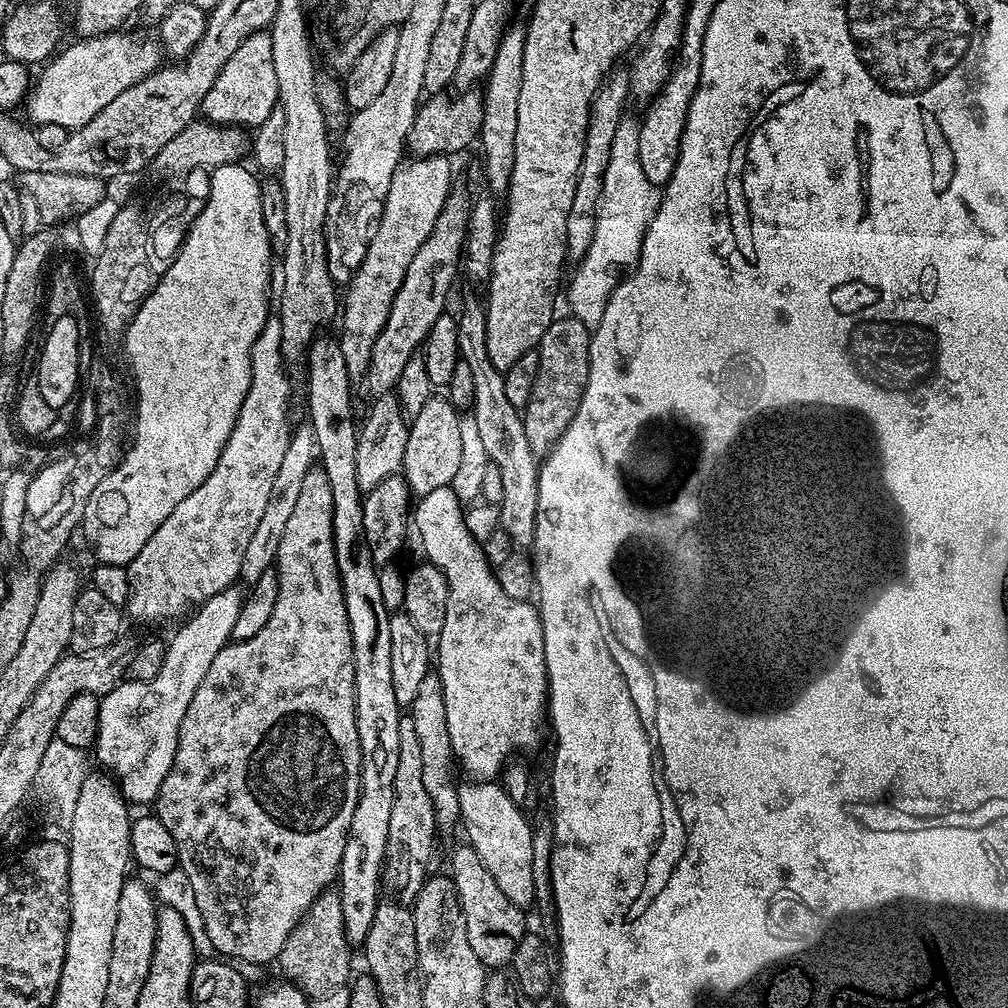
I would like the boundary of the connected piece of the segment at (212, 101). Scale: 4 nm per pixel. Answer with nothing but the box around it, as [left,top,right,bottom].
[200,30,278,129]

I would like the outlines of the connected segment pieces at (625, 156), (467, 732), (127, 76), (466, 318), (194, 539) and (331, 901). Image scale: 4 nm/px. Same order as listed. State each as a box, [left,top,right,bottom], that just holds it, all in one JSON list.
[[567,115,661,326],[414,486,548,782],[26,30,161,130],[458,300,538,550],[126,318,288,624],[278,890,350,998]]

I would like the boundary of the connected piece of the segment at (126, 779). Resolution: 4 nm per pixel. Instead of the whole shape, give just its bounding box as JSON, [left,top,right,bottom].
[94,679,190,805]

